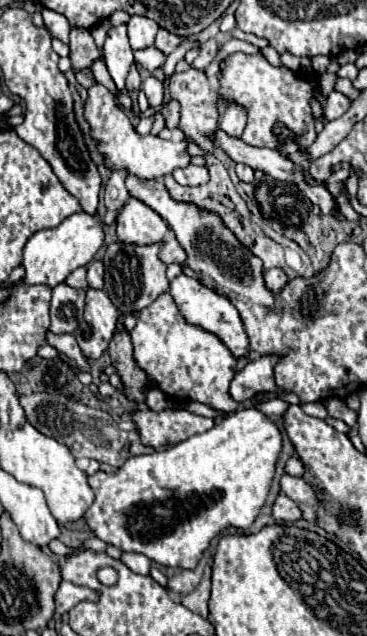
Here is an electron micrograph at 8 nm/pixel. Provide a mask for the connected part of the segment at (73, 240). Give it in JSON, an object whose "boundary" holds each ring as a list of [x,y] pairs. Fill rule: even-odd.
{"boundary":[[[78,211],[70,215],[66,221],[62,221],[58,227],[42,229],[28,239],[28,245],[24,247],[24,259],[22,259],[22,265],[26,269],[24,281],[30,285],[44,283],[48,287],[56,287],[58,283],[64,281],[64,277],[68,277],[68,273],[88,265],[94,259],[96,251],[102,247],[102,243],[104,243],[102,219],[96,213]]]}

